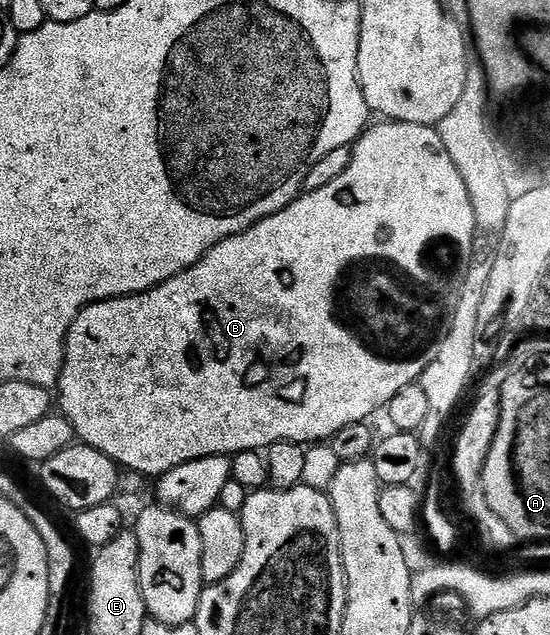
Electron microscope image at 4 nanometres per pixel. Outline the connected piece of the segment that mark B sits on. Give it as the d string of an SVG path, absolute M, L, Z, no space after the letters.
M392 120L378 124L382 125L371 124L366 132L354 142L348 167L339 177L332 179L332 183L328 183L319 189L303 192L295 197L289 205L285 205L283 209L276 211L270 217L264 218L263 221L257 221L252 227L245 229L243 233L237 233L235 237L224 239L219 245L212 247L212 251L204 254L191 269L185 269L180 275L160 283L154 289L149 289L143 293L134 293L131 297L114 297L111 301L97 301L94 305L89 305L84 311L80 311L80 315L76 315L76 319L66 336L66 354L62 360L62 370L58 376L56 386L56 405L57 408L58 405L62 408L59 409L61 416L68 419L68 423L74 429L75 438L81 444L91 445L96 451L108 455L108 459L112 459L115 465L123 470L131 469L134 473L143 473L146 477L157 479L163 473L172 471L172 467L180 467L184 463L204 459L205 457L225 457L243 453L244 451L264 451L272 443L280 443L281 441L291 441L303 447L313 446L315 443L329 442L331 437L336 436L340 431L344 431L344 427L369 422L371 420L369 417L377 409L378 412L385 410L387 403L392 399L392 395L396 395L396 391L415 384L410 377L410 369L414 369L420 375L432 363L434 353L430 351L427 353L414 353L411 357L406 353L386 353L386 344L389 341L410 341L413 337L426 337L429 333L439 332L438 334L441 334L449 326L452 320L452 299L457 298L458 291L462 287L462 273L460 270L469 262L471 255L474 253L474 243L479 227L476 223L476 215L472 211L472 199L468 199L468 187L464 187L464 179L460 179L460 171L456 171L456 163L452 163L452 159L446 153L446 148L440 139L437 128L433 125L417 125L416 123Z

